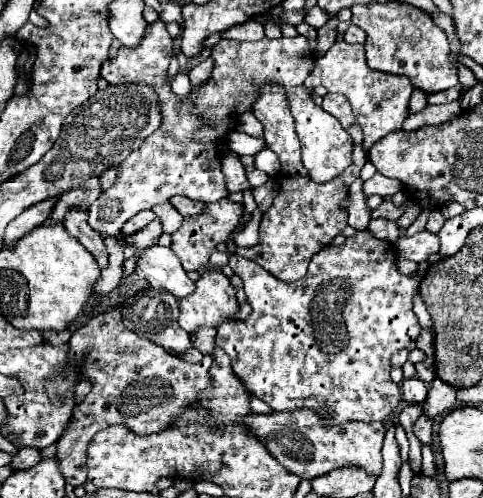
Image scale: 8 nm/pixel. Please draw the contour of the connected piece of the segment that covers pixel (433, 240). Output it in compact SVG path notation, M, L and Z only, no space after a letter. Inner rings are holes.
M421 231L413 237L401 237L395 247L397 247L397 255L401 259L411 259L415 263L421 263L429 255L439 251L439 237L435 233Z

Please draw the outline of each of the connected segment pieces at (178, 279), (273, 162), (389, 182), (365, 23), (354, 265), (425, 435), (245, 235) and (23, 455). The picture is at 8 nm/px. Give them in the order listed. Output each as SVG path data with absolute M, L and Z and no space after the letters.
M155 245L143 251L137 259L135 273L147 279L155 289L165 289L177 299L195 291L195 283L187 277L177 255L169 247Z
M265 147L265 149L261 149L261 151L257 153L255 167L257 167L257 169L261 169L261 171L265 171L267 175L275 177L275 175L277 175L277 171L279 171L279 159L277 159L277 155L275 155L275 153L271 153L271 151Z
M375 173L363 187L363 193L369 197L369 195L381 195L381 197L391 197L395 195L397 191L401 191L403 185L397 181L397 179L387 179L385 175L379 175Z
M369 3L351 7L351 23L365 31L367 65L375 71L405 75L413 89L423 93L439 93L455 87L457 67L449 59L449 41L445 33L431 21L431 17L417 7L405 3Z
M357 231L353 237L347 237L345 243L341 247L327 247L321 249L317 255L313 255L311 263L309 263L309 271L303 279L287 283L281 279L275 279L269 271L265 271L261 265L257 265L251 259L245 259L241 255L231 255L229 265L233 267L235 275L239 275L243 279L245 285L245 295L247 295L247 303L251 305L251 315L245 321L229 321L229 323L221 323L219 325L219 333L215 343L231 357L231 365L235 375L241 379L241 383L251 391L251 395L259 397L261 401L265 401L273 411L295 411L295 409L311 409L315 411L319 417L323 417L329 425L341 425L345 421L385 421L389 419L389 415L397 409L399 401L401 401L401 391L399 385L395 385L389 379L389 359L395 351L407 349L419 335L421 325L417 321L417 315L413 313L413 293L419 287L419 277L407 277L403 273L399 273L397 269L397 255L395 255L395 247L389 241L377 239L373 237L373 233L365 231Z
M419 417L417 419L417 423L415 423L415 435L417 435L417 439L421 441L421 443L425 443L425 445L431 445L433 443L433 439L431 439L431 421L427 419L427 417Z
M257 208L246 225L245 229L234 236L234 242L238 247L252 247L257 244L259 239L259 223L261 221L262 212Z
M25 447L25 449L21 449L21 451L13 457L13 461L9 463L9 467L11 467L13 471L19 471L19 469L29 469L29 467L35 467L35 465L39 463L39 459L41 459L41 451Z

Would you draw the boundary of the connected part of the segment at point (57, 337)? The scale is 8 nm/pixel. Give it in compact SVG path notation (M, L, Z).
M67 329L59 332L58 334L56 331L50 330L47 331L47 337L45 337L45 342L50 343L53 346L59 346L68 343L70 337L71 333Z

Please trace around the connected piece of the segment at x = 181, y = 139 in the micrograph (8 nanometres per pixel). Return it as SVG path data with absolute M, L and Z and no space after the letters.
M157 20L148 24L139 45L121 45L119 53L115 57L109 57L101 65L101 77L107 79L107 83L111 85L131 81L145 81L147 85L153 85L159 95L163 123L159 131L149 135L141 143L141 147L117 167L117 181L109 189L101 191L101 195L91 203L87 223L99 235L117 237L125 221L129 221L143 209L151 209L153 205L169 201L173 195L185 195L203 203L223 199L227 195L225 177L221 169L219 151L215 149L213 141L227 139L239 115L251 111L259 83L267 79L279 81L287 91L291 115L295 119L295 129L301 141L303 165L309 171L311 179L317 183L331 181L335 175L339 175L345 167L351 165L351 135L343 131L343 127L333 115L313 103L313 93L305 87L305 79L313 71L315 63L305 37L297 35L293 39L263 37L259 41L219 41L211 51L211 57L215 61L213 77L199 89L191 91L189 99L183 105L177 103L177 97L167 83L171 48L169 43L165 42L172 42L172 38L166 25Z

